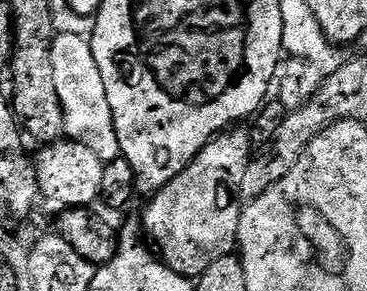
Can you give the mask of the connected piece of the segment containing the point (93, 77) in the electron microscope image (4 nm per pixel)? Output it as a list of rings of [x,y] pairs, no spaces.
[[[72,31],[65,35],[64,32],[57,34],[52,42],[50,61],[54,65],[58,101],[62,101],[65,136],[73,143],[81,143],[86,145],[86,149],[98,153],[104,164],[121,158],[114,113],[110,113],[110,101],[106,101],[106,85],[102,85],[102,73],[98,73],[98,61],[94,61],[91,42]]]

